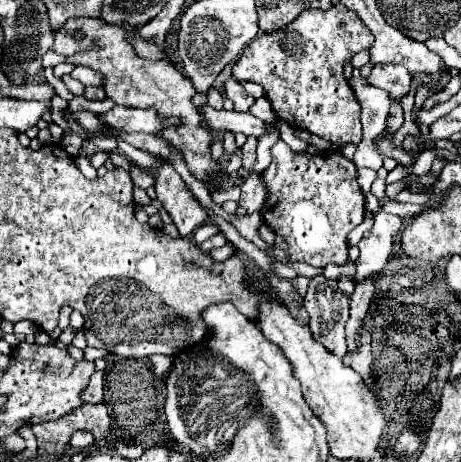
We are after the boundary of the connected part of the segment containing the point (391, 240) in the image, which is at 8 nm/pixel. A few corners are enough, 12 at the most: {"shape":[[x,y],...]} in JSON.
{"shape":[[374,213],[358,243],[356,281],[378,275],[402,233],[398,215]]}

